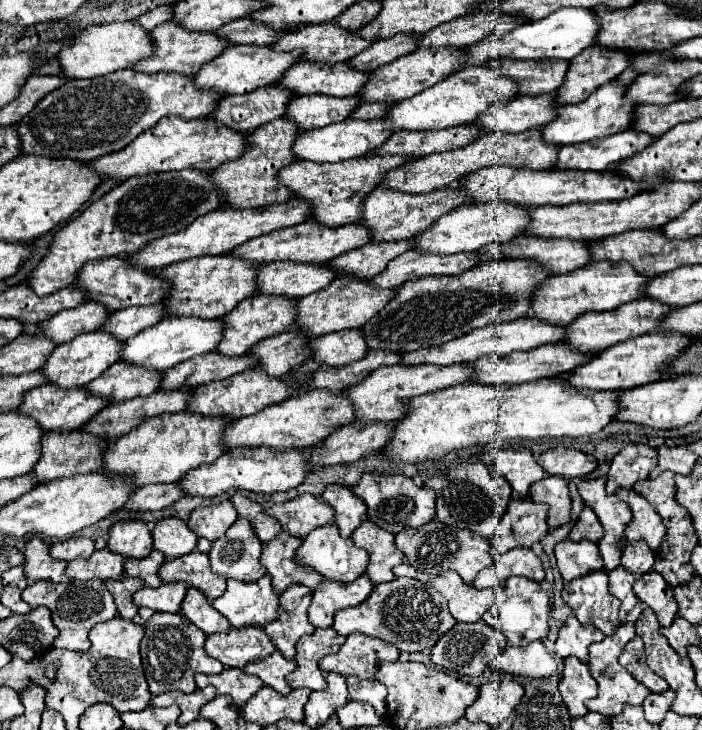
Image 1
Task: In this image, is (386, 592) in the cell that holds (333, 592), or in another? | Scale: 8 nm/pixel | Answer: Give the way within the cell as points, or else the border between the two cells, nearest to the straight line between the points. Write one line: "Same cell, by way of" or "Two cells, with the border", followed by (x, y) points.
Two cells, with the border (333, 626), (334, 614), (337, 611), (356, 607), (364, 603), (371, 596), (375, 585)

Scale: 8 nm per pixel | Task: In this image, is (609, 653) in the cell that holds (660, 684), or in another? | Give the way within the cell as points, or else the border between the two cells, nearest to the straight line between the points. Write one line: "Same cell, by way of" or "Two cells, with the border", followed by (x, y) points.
Two cells, with the border (636, 636), (625, 645), (619, 657), (619, 663), (639, 683), (642, 683), (652, 692)

